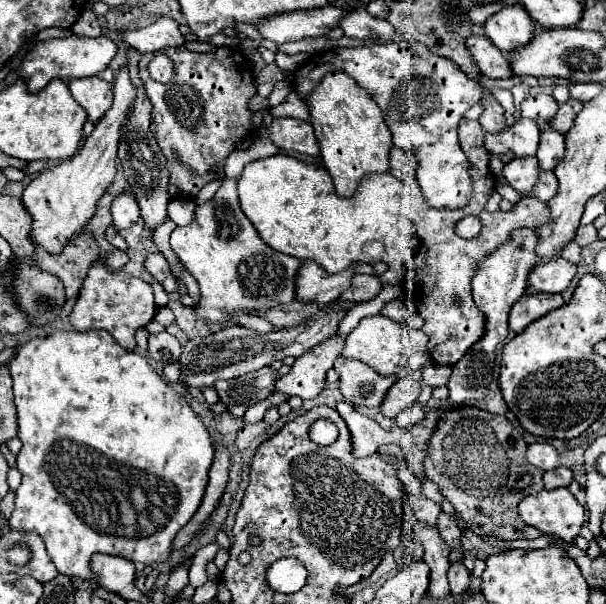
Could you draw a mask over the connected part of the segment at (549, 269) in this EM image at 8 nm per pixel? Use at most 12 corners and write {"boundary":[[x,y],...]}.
{"boundary":[[556,258],[538,262],[528,274],[536,292],[562,292],[576,264]]}

